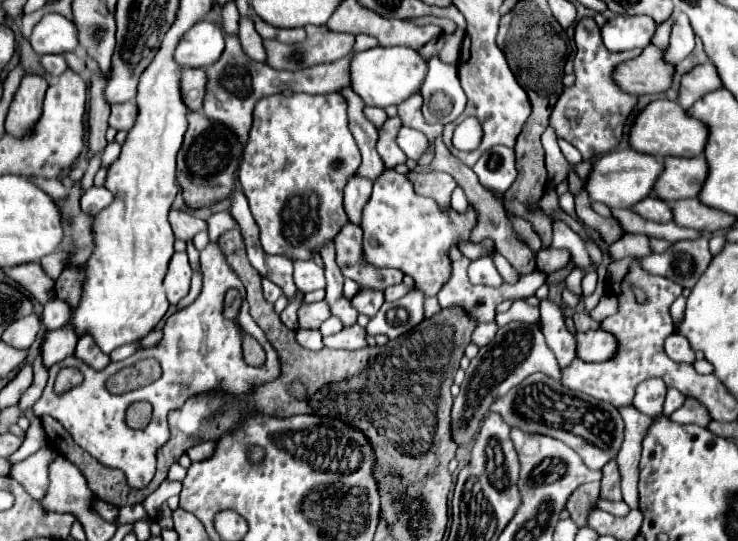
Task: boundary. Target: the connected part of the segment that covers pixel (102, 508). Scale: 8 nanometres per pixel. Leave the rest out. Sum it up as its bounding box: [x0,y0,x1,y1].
[94,500,118,522]

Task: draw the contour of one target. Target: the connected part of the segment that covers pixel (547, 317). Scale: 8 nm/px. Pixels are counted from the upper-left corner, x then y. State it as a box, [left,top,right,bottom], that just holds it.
[540,300,578,368]

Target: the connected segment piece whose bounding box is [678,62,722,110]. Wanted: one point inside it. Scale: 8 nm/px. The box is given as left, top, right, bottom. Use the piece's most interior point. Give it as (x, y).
(703, 79)

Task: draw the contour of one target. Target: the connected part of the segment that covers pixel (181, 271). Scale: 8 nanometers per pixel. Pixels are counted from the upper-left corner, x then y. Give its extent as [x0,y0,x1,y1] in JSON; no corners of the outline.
[164,252,192,304]

